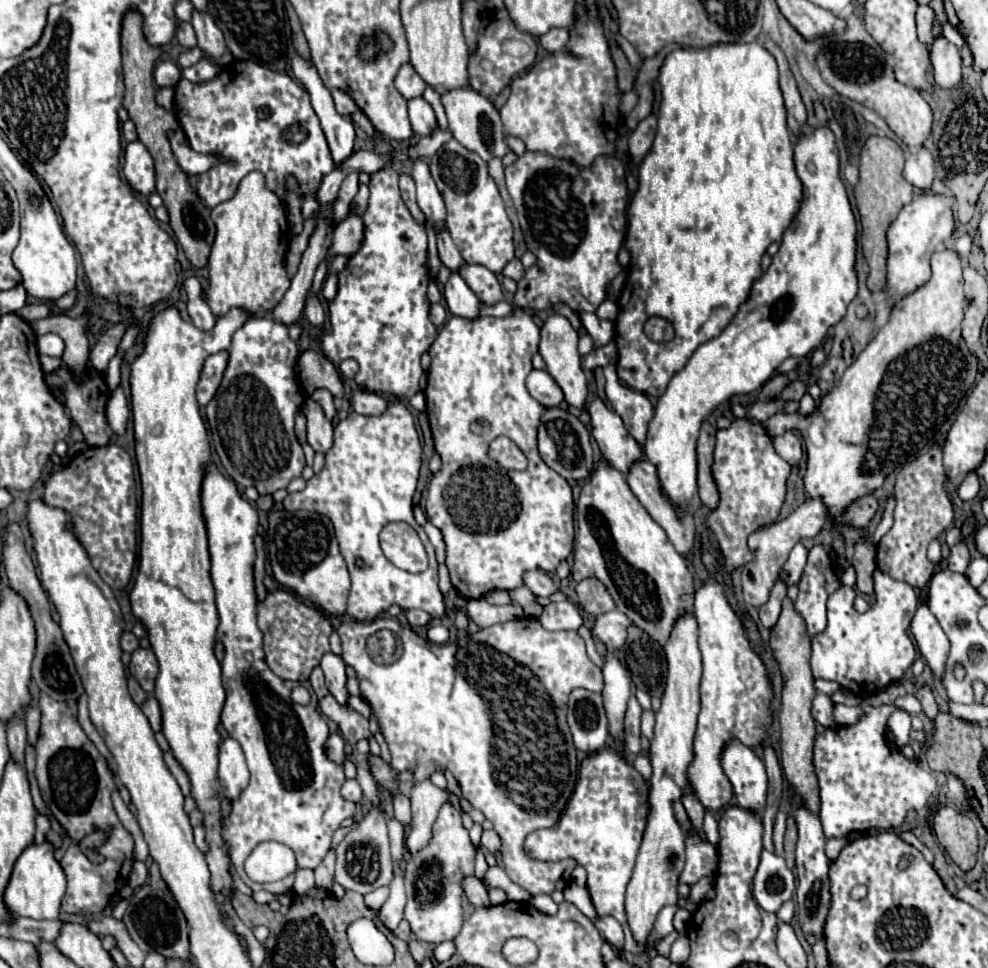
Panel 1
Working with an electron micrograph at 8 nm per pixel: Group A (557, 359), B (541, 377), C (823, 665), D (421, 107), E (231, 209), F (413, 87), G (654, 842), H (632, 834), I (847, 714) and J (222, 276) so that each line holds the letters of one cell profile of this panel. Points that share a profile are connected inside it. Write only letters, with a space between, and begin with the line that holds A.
A
B
C
D
E J
F
G
H
I

